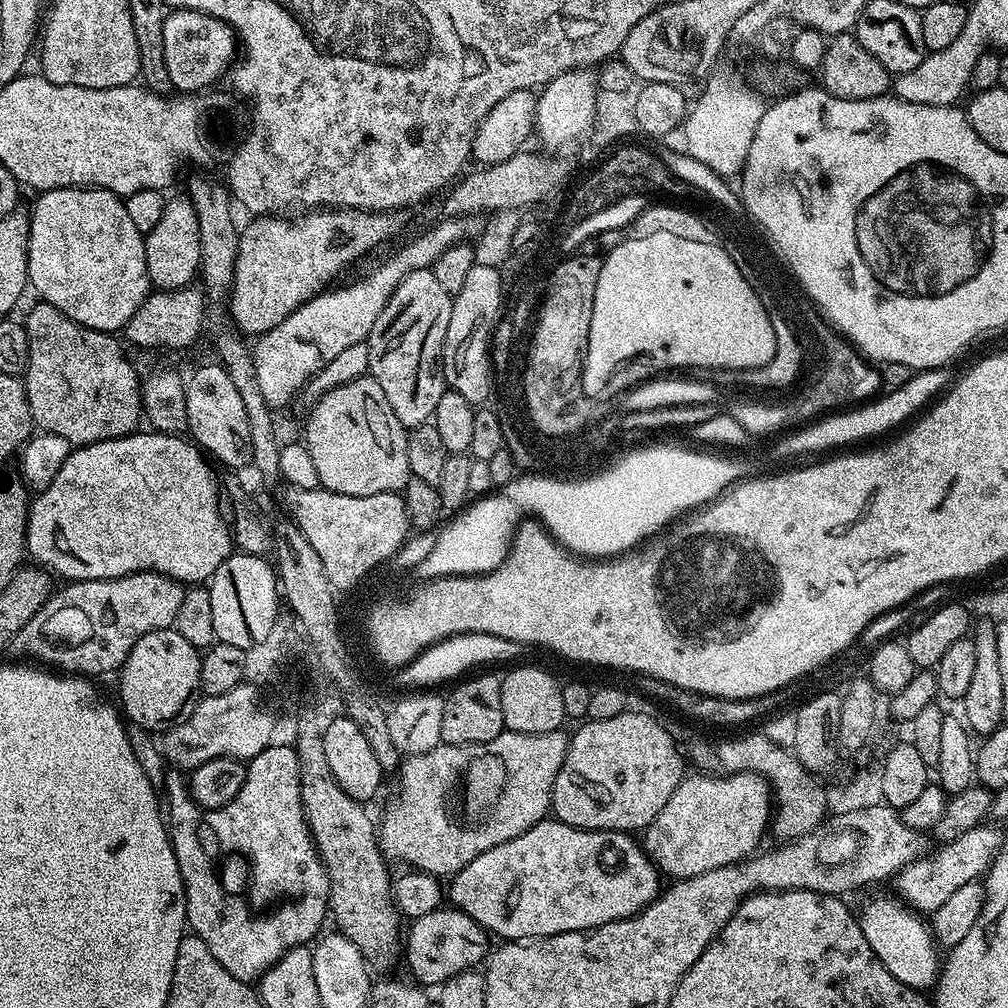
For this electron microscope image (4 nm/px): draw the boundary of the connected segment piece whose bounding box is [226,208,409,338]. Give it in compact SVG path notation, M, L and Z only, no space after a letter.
M321 208L296 214L291 218L277 214L249 219L249 224L245 228L243 225L239 233L240 241L234 262L234 282L226 301L228 312L232 315L231 323L241 333L249 337L252 335L252 338L259 338L265 332L274 330L274 326L281 324L295 308L302 307L305 302L313 300L329 286L335 285L337 283L335 280L355 260L362 259L367 252L374 251L379 244L394 239L403 230L408 214L404 210L360 212L357 208Z

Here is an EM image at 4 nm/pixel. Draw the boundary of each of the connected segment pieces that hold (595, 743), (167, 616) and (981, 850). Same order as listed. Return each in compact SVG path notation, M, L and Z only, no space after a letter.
M626 710L618 714L618 718L588 720L579 725L581 728L576 733L571 733L568 753L552 787L551 811L555 819L575 828L636 834L654 822L654 818L658 818L658 810L670 802L674 790L678 790L686 776L680 748L675 738L654 717L632 711Z
M131 572L116 580L77 580L63 585L60 593L49 595L39 612L34 613L22 626L14 641L14 648L37 656L37 661L63 670L68 674L79 674L85 678L97 678L103 672L115 673L126 662L134 642L142 634L162 630L175 625L178 606L182 606L186 588L181 581L171 580L161 572Z
M992 822L980 823L974 830L966 830L962 838L954 838L948 844L940 844L933 856L925 854L919 860L901 868L894 877L895 895L912 911L921 914L931 914L938 910L938 906L946 906L947 900L961 886L979 881L987 873L992 861L996 859L1006 836L995 827L999 828Z

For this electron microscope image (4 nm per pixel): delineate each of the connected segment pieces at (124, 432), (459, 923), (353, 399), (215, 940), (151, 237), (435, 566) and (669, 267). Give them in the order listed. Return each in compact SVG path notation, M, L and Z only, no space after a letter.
M36 302L36 305L29 310L28 317L23 317L22 323L26 330L26 338L30 342L28 369L24 371L22 379L24 389L28 395L28 401L30 402L30 414L32 415L33 425L41 433L66 438L72 446L83 446L85 444L93 444L94 442L102 442L103 440L113 440L119 436L130 436L141 427L140 376L138 375L138 371L136 372L135 366L128 361L127 354L120 349L120 344L116 341L117 337L115 335L82 326L78 322L74 322L66 314L62 314L62 310L58 310L53 304L45 304L43 302Z
M441 906L430 914L422 914L422 918L407 925L406 935L402 940L402 960L408 963L413 976L411 979L417 985L439 986L460 972L483 965L490 952L488 940L490 941L490 933L474 918L470 918L465 912L459 912L457 908Z
M371 374L354 378L311 405L308 421L304 424L303 443L308 445L310 458L314 458L314 467L318 470L320 487L329 492L350 494L351 496L369 496L383 492L403 493L410 479L408 459L406 458L406 442L408 433L395 417L386 393Z
M273 742L246 765L245 781L237 796L220 809L196 804L189 792L189 781L179 771L165 771L162 788L168 791L166 820L186 890L187 927L206 942L210 954L214 954L234 978L256 982L265 970L279 962L284 952L317 939L316 931L324 924L330 897L328 872L316 853L300 800L297 749Z
M169 199L165 203L162 210L162 222L158 222L154 230L146 233L144 249L148 278L157 289L186 288L195 281L192 279L197 279L200 271L200 231L198 230L198 214L188 199Z
M485 495L472 502L476 504L469 503L463 511L453 515L452 524L445 523L439 529L434 550L431 550L425 561L415 567L415 575L424 576L420 578L461 576L477 579L499 572L513 558L517 544L510 538L510 518L506 518L505 497L496 495Z
M647 236L644 241L636 244L617 243L612 253L603 257L598 274L598 286L594 294L594 310L596 321L590 326L590 351L588 357L597 371L604 370L610 374L619 370L623 364L636 360L639 356L649 356L660 368L673 370L678 367L710 367L716 369L738 370L762 368L772 359L772 332L766 330L763 314L758 312L758 296L753 295L750 282L744 280L742 274L729 261L726 250L718 247L716 250L708 249L707 244L687 244L677 242L676 236Z

